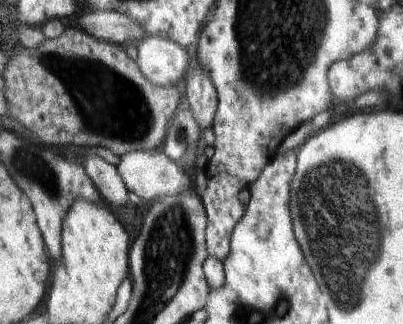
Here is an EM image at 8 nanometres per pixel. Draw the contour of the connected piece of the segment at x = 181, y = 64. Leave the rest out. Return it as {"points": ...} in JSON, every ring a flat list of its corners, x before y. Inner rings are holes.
{"points":[[149,35,136,44,137,65,151,84,173,86,183,80,189,68,189,56,177,42]]}

